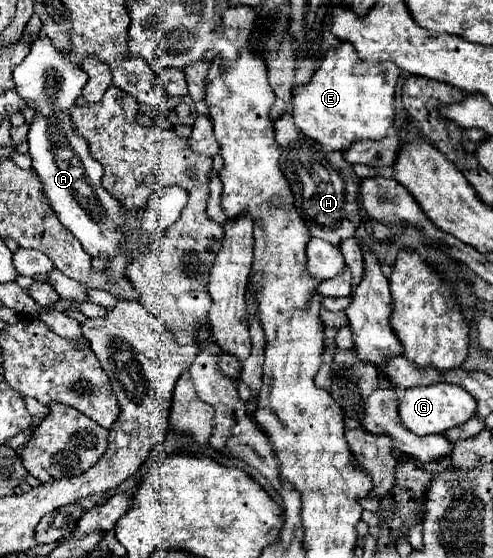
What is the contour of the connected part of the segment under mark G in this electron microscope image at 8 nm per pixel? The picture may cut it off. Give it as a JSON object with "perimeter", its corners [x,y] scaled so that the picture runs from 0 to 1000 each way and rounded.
{"perimeter":[[[880,686],[864,694],[836,694],[824,697],[811,711],[807,726],[811,754],[824,769],[848,780],[872,780],[872,776],[901,776],[905,769],[917,769],[925,762],[937,762],[966,740],[966,715],[949,708],[941,697],[917,686]]]}

